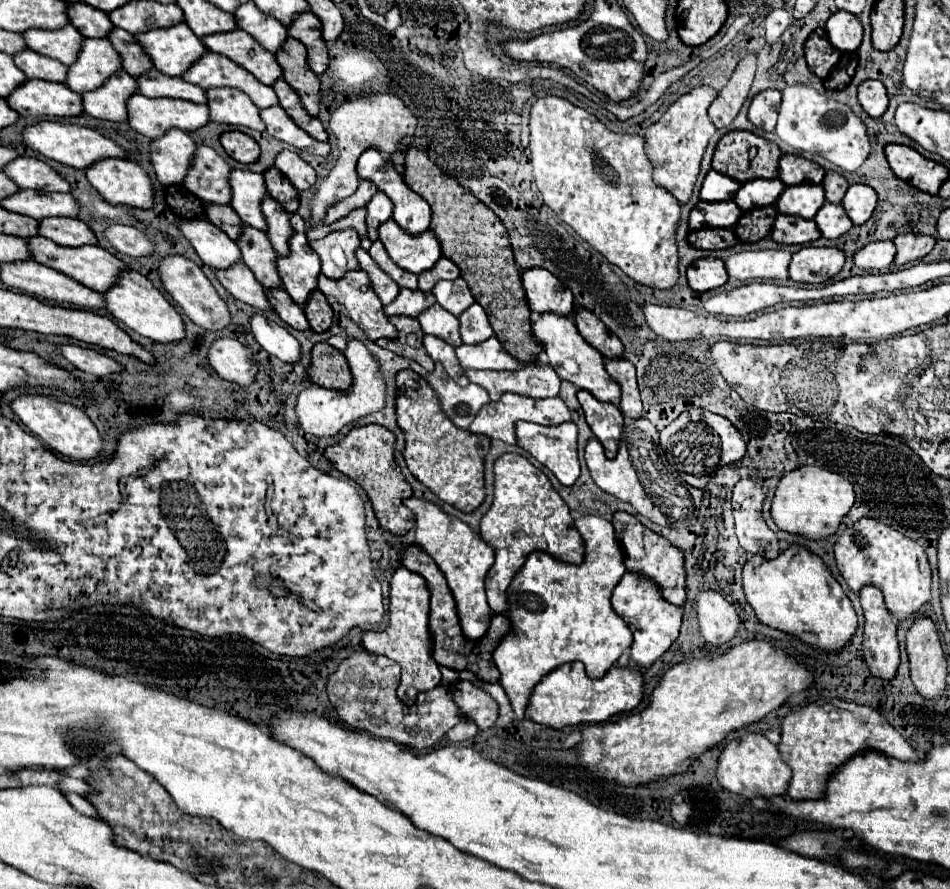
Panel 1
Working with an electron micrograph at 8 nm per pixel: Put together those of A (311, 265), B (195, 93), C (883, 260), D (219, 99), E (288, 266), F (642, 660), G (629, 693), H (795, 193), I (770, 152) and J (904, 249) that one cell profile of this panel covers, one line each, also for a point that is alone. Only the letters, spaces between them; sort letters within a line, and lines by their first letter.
A E
B
C
D
F
G
H
I
J

